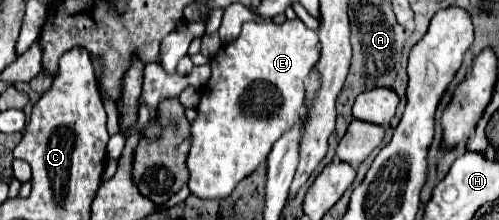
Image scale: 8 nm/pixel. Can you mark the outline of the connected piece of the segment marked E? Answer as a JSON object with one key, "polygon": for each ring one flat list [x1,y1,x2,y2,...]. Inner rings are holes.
{"polygon":[[264,19,264,21,246,21,242,25,242,31,240,35,232,41,232,43,226,43,220,47,220,53,216,53,216,57,212,57,210,61,211,76,207,83,202,87,202,101,198,105,198,117,196,121,192,123,192,149,190,149,190,155,188,155,188,171,190,171,190,181,188,181,188,187,194,195,202,197,202,199,222,199,222,197,228,197,232,193,232,189,246,177,250,175,266,157,268,153,272,151,272,145,292,127,296,125,296,121,300,119,300,109,304,107,304,81,310,73,310,69,314,67,314,63,318,61,320,53,318,53,318,33,308,29,300,19,292,19,292,21,284,21,284,23,274,23,272,19]]}

